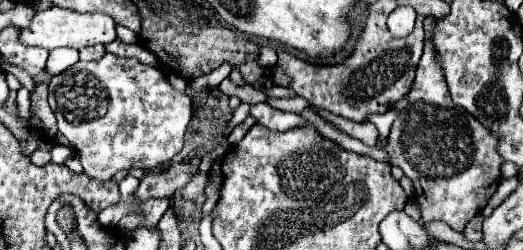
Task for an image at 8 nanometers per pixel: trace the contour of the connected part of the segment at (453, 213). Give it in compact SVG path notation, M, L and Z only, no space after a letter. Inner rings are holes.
M434 17L424 19L424 55L406 97L408 105L394 119L390 141L384 149L388 151L392 165L400 167L414 183L414 197L422 209L422 221L444 221L454 231L464 231L468 221L482 213L488 199L494 195L504 159L496 147L498 137L450 99L444 73L430 41L434 23Z

